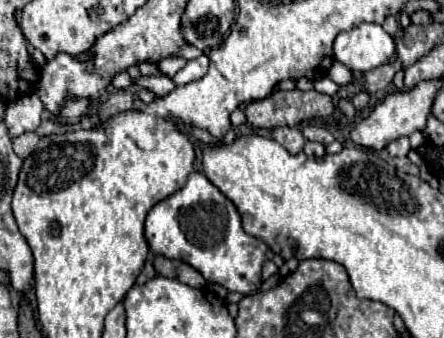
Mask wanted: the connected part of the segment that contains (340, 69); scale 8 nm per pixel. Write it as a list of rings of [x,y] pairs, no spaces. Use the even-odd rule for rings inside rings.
[[[334,60],[334,64],[332,64],[332,68],[328,70],[328,78],[332,78],[336,84],[340,84],[340,86],[346,86],[346,84],[352,84],[356,78],[354,78],[354,74],[352,74],[352,70],[350,68],[346,68],[342,62],[338,62],[338,60]]]

